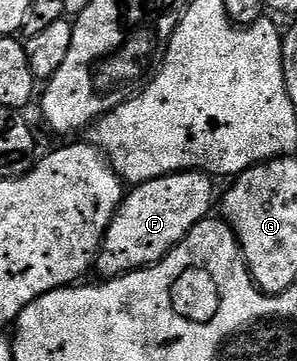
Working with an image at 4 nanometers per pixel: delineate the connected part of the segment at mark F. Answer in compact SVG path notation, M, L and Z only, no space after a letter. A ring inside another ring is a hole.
M181 170L178 174L167 174L166 176L162 176L161 178L155 178L154 180L150 180L149 182L139 183L135 188L129 189L127 193L125 193L123 202L120 203L119 208L116 209L116 215L112 217L110 220L110 224L108 225L108 231L104 233L104 239L102 240L102 244L100 245L100 253L94 263L95 269L98 271L101 270L103 277L105 279L110 279L117 277L122 274L128 273L130 270L142 270L145 266L153 266L156 262L160 262L164 259L166 255L173 248L178 245L178 243L185 238L185 236L191 232L192 229L196 225L201 222L203 218L209 217L213 213L214 210L214 198L212 202L212 182L213 179L209 177L207 173L197 172L194 170Z

